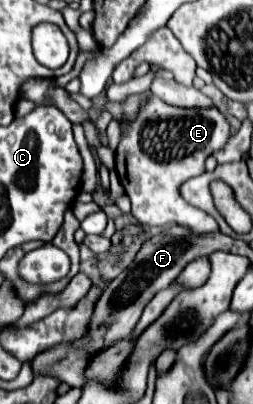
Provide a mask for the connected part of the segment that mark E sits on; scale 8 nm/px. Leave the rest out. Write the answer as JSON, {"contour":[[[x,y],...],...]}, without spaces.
{"contour":[[[152,92],[146,94],[146,100],[142,102],[138,114],[130,120],[126,120],[126,126],[120,136],[120,144],[116,150],[116,172],[120,178],[120,184],[124,186],[126,196],[132,202],[132,216],[142,226],[166,226],[166,224],[178,224],[186,226],[198,234],[218,232],[218,224],[212,216],[204,214],[204,210],[188,204],[178,188],[192,176],[200,176],[206,172],[204,164],[206,158],[212,156],[212,152],[220,150],[228,142],[228,122],[218,112],[218,108],[172,108],[170,104],[164,104],[158,96]]]}

